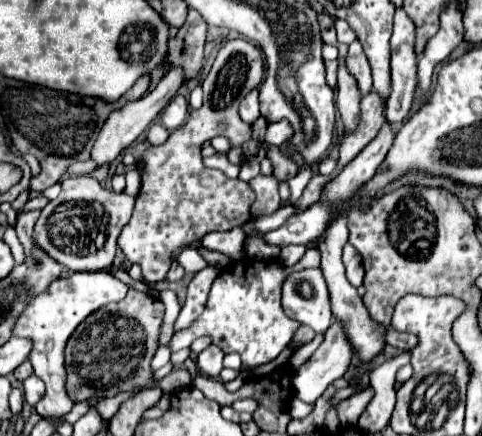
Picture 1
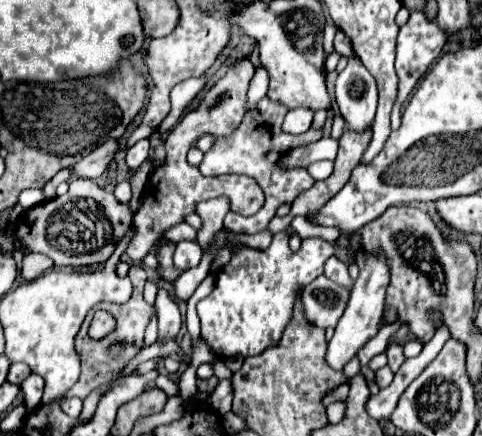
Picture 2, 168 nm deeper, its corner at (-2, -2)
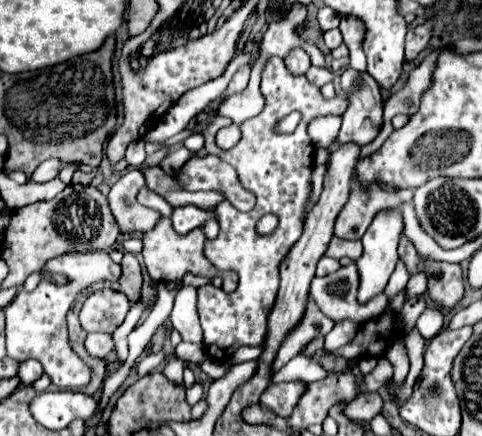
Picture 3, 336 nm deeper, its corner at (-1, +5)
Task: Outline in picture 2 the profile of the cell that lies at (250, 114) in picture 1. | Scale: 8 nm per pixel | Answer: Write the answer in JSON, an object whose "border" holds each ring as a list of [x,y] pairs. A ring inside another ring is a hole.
{"border":[[[262,65],[256,67],[254,79],[250,81],[250,91],[252,91],[252,95],[250,95],[252,101],[260,101],[268,91],[268,73],[266,73],[266,69]]]}

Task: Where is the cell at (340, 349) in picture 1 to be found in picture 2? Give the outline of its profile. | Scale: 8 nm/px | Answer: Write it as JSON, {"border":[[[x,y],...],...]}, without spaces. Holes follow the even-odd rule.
{"border":[[[358,251],[356,253],[356,265],[360,269],[358,279],[354,281],[352,287],[352,295],[348,301],[348,307],[342,315],[342,319],[336,325],[336,333],[332,337],[332,341],[328,343],[328,355],[326,355],[326,363],[332,369],[344,369],[344,365],[356,355],[356,351],[368,341],[372,339],[378,329],[380,329],[380,321],[382,321],[382,311],[384,311],[384,297],[386,297],[386,287],[390,283],[390,267],[388,261],[384,259],[384,253],[368,253],[368,251]]]}

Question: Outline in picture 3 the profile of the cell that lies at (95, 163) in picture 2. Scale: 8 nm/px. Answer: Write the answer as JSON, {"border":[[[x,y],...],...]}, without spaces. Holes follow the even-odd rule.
{"border":[[[51,158],[51,160],[45,160],[45,162],[35,170],[35,174],[29,178],[29,182],[47,182],[47,180],[53,180],[65,166],[69,166],[69,168],[73,168],[73,170],[79,170],[79,164]]]}

